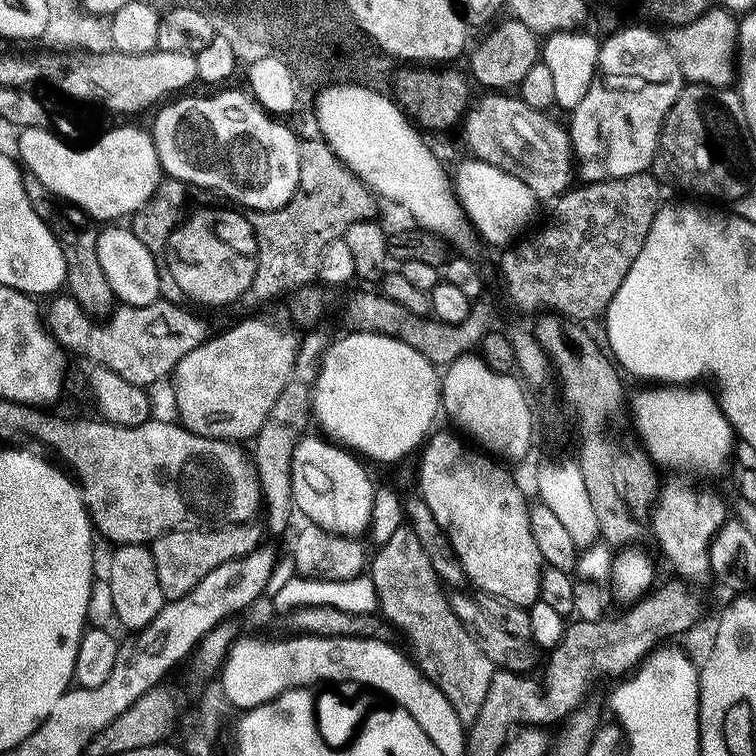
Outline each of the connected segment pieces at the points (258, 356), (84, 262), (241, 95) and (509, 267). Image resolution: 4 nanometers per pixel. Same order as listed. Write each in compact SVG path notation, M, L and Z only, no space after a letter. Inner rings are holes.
M244 320L230 332L213 335L208 342L198 346L180 360L174 373L176 380L176 408L180 411L179 423L195 436L225 442L255 441L270 418L278 398L291 380L299 353L301 337L271 324L268 320Z
M25 171L24 189L42 222L48 225L49 230L54 234L58 246L62 246L62 258L66 258L66 274L68 283L66 285L67 295L78 301L85 311L90 314L96 312L109 313L117 303L116 296L112 293L110 283L107 282L106 273L102 270L101 259L98 258L98 240L100 232L92 229L91 223L79 224L76 220L71 220L63 212L61 201L52 195L39 178L33 172Z
M247 91L244 92L220 92L217 96L196 96L193 100L180 98L161 107L155 113L156 132L154 131L160 166L167 175L168 172L172 175L169 177L173 181L184 186L193 184L196 188L221 192L222 195L237 200L241 209L276 212L285 208L300 188L299 150L302 140L284 125L287 123L273 118Z
M637 174L627 176L625 180L585 183L583 187L573 187L555 201L552 221L533 240L521 239L503 253L505 256L501 258L500 266L504 274L504 286L518 311L555 313L568 322L603 317L622 282L626 282L634 262L638 262L638 254L642 254L646 238L654 226L654 218L662 207L660 181L651 174Z

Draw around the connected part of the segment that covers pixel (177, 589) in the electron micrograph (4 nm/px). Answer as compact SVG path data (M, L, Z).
M252 524L224 526L219 530L170 532L151 545L158 582L162 584L165 601L184 600L218 566L228 564L256 551L261 543L260 532Z

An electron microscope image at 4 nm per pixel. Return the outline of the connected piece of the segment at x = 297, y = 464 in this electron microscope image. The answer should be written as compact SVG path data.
M302 439L293 454L293 498L299 515L339 536L356 538L361 535L359 532L367 533L376 510L377 485L372 485L367 470L355 455L327 439L310 439Z

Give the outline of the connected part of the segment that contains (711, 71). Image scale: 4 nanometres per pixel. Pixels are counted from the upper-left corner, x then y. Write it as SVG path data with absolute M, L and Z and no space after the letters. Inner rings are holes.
M713 8L698 21L672 28L669 33L669 44L687 83L710 85L712 88L731 87L735 83L740 25L733 13L724 8Z

